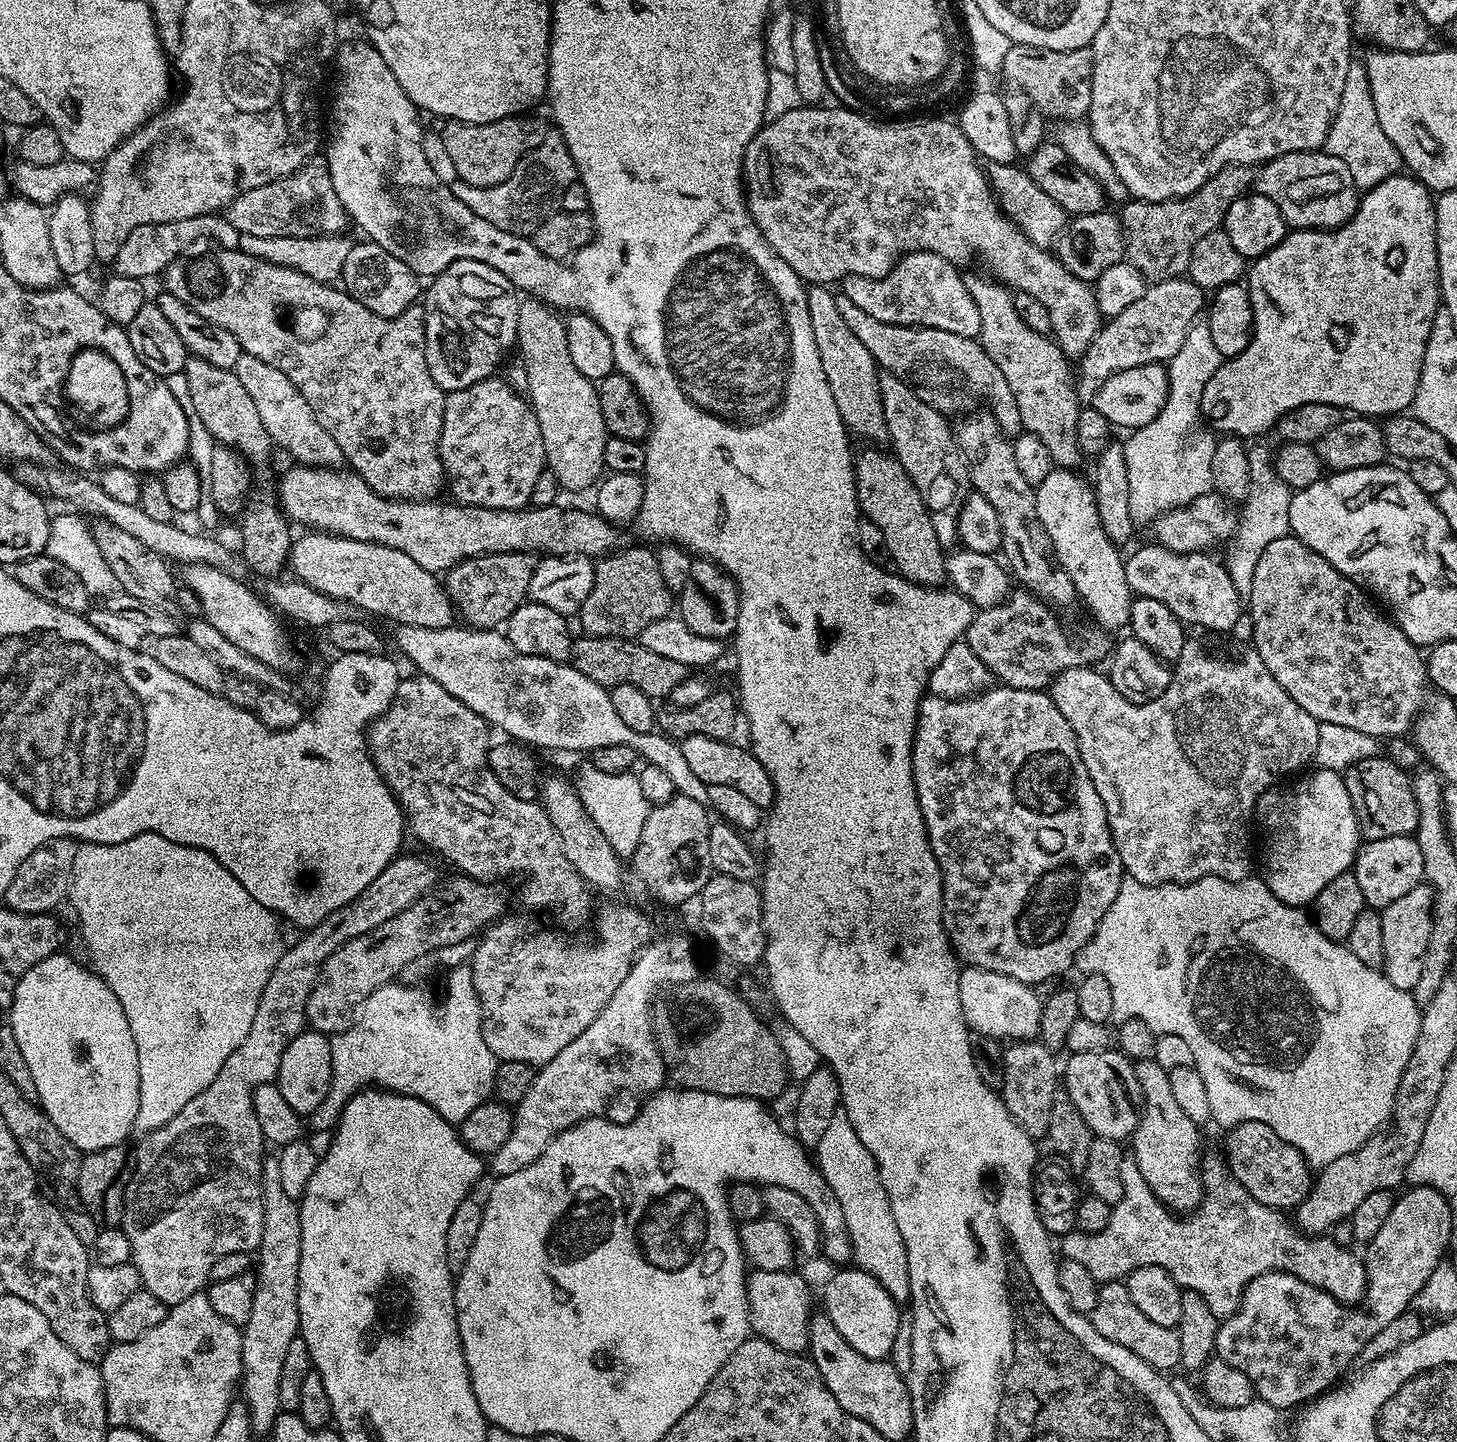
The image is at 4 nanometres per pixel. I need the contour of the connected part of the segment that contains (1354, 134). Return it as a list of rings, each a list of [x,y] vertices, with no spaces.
[[[1354,62],[1350,70],[1346,70],[1342,102],[1338,102],[1338,110],[1324,139],[1324,148],[1334,158],[1342,158],[1342,162],[1346,162],[1346,170],[1350,170],[1350,178],[1354,178],[1357,190],[1373,188],[1386,178],[1401,175],[1404,160],[1394,142],[1386,138],[1386,130],[1378,126],[1378,110],[1374,110],[1374,94],[1370,94],[1370,78],[1363,63]]]

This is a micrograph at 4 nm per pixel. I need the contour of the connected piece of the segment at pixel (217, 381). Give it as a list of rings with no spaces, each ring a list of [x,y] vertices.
[[[189,355],[183,372],[190,388],[194,410],[214,440],[223,447],[239,452],[249,465],[266,463],[268,455],[274,452],[272,439],[270,434],[266,434],[266,426],[262,426],[262,418],[254,407],[254,401],[250,399],[246,386],[238,382],[235,371],[222,366],[210,366],[210,362]]]

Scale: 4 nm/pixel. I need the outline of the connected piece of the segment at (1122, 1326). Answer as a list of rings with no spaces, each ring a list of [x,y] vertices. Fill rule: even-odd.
[[[1110,1280],[1100,1284],[1098,1302],[1094,1302],[1094,1310],[1090,1313],[1090,1319],[1094,1330],[1098,1330],[1098,1334],[1102,1334],[1102,1338],[1110,1338],[1110,1342],[1118,1342],[1118,1346],[1126,1346],[1126,1350],[1138,1354],[1138,1358],[1142,1358],[1142,1362],[1146,1362],[1156,1371],[1168,1374],[1171,1373],[1171,1368],[1174,1370],[1180,1368],[1182,1342],[1179,1331],[1176,1328],[1158,1326],[1158,1322],[1150,1322],[1150,1318],[1146,1318],[1146,1314],[1142,1314],[1142,1310],[1138,1310],[1138,1306],[1134,1306],[1134,1301],[1130,1299],[1130,1290],[1126,1290],[1126,1286],[1120,1280]]]

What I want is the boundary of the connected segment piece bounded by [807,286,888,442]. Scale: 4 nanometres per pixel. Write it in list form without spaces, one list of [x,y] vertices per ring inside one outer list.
[[[812,286],[807,289],[810,326],[814,330],[814,344],[818,346],[818,358],[822,358],[826,382],[830,382],[830,394],[834,394],[838,414],[853,437],[861,436],[868,440],[864,442],[887,441],[888,431],[880,397],[881,369],[870,350],[866,350],[866,346],[862,346],[862,342],[851,333],[850,326],[846,326],[842,313],[838,311],[837,293],[832,291],[828,286]]]

